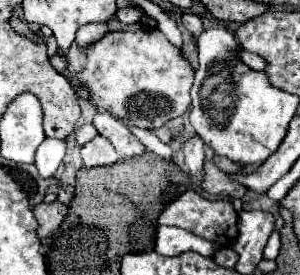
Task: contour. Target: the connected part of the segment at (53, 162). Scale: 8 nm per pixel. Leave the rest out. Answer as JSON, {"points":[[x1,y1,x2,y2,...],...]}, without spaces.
{"points":[[46,137,36,151,36,167,44,179,52,177,66,155,66,139]]}

